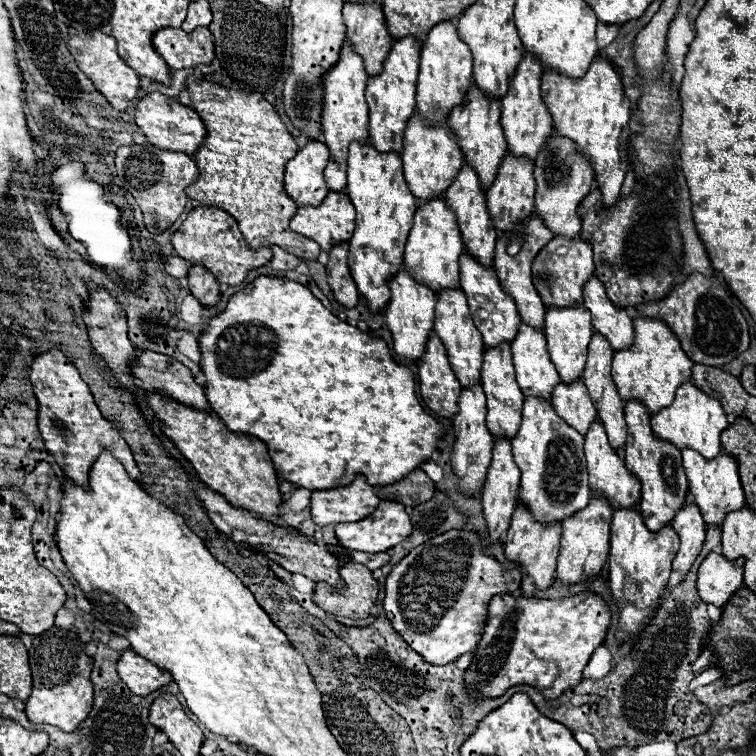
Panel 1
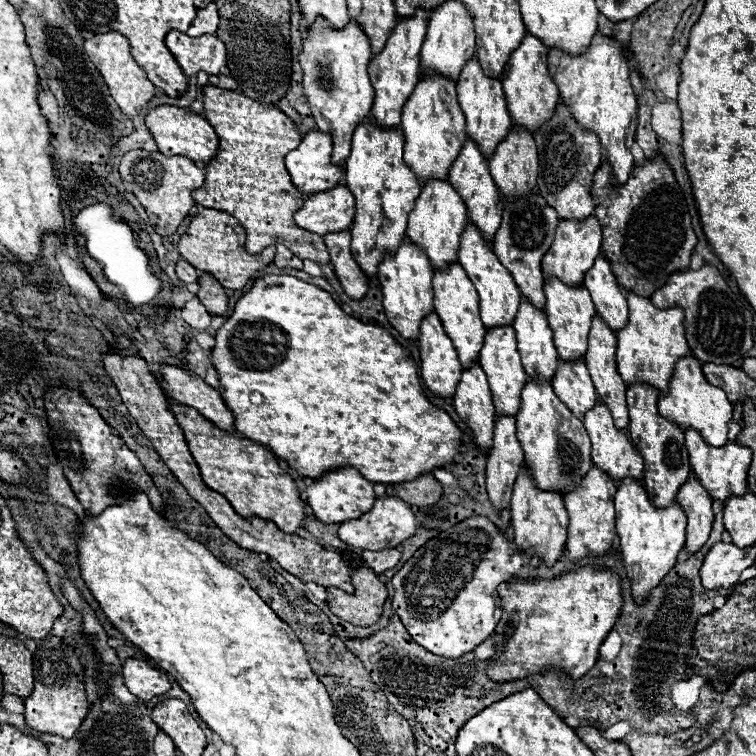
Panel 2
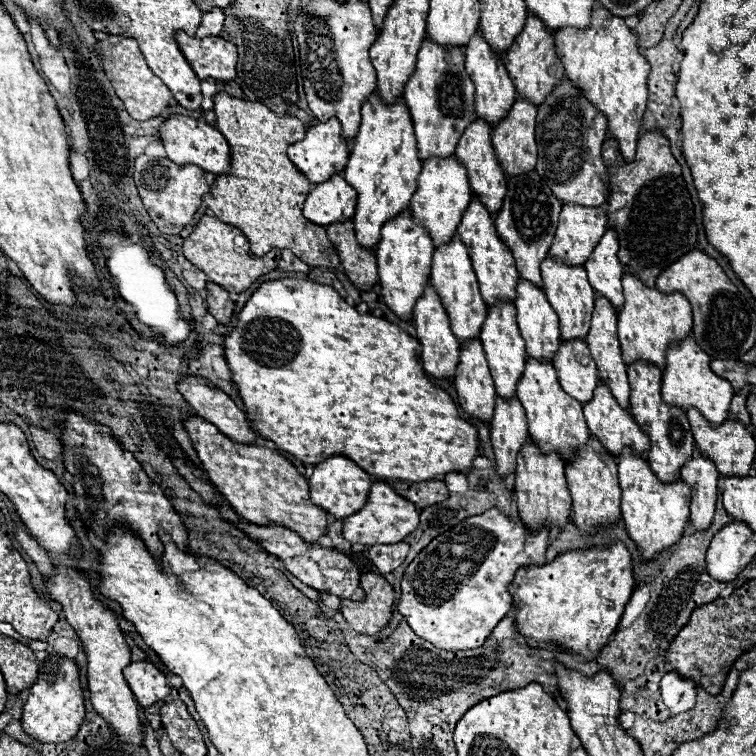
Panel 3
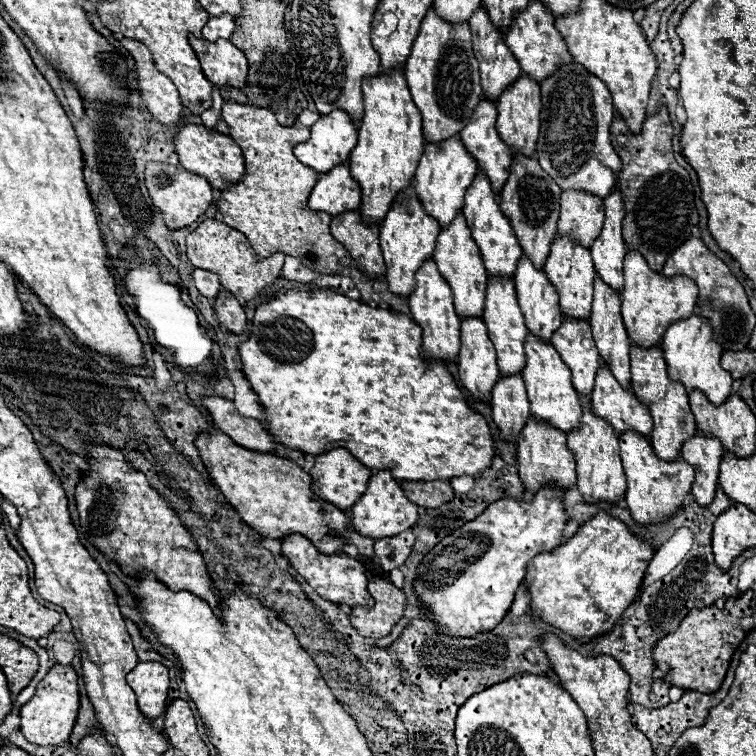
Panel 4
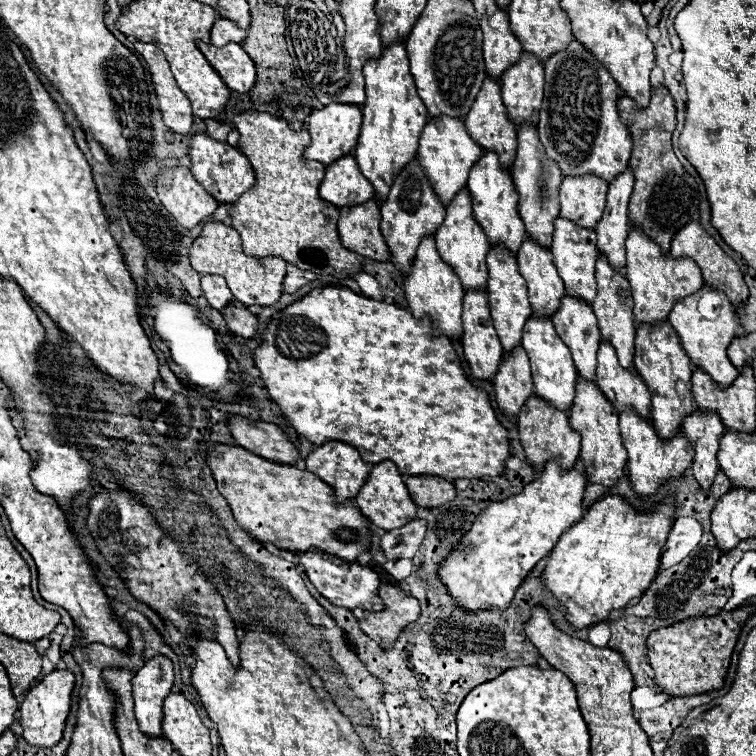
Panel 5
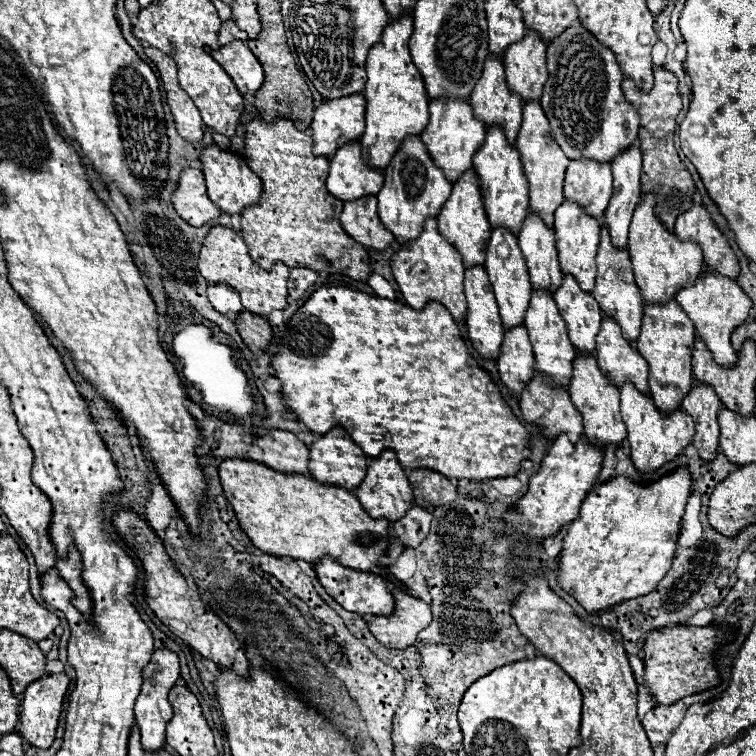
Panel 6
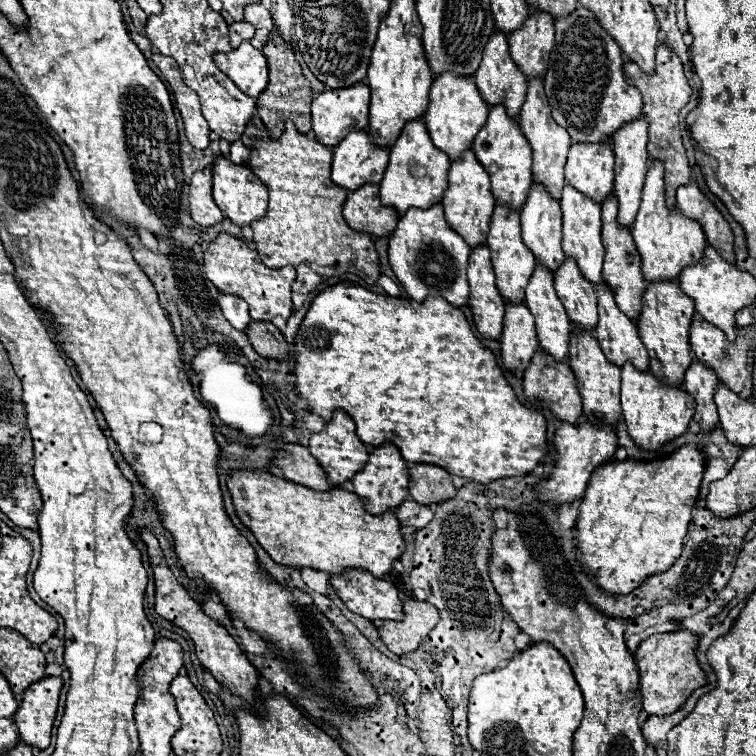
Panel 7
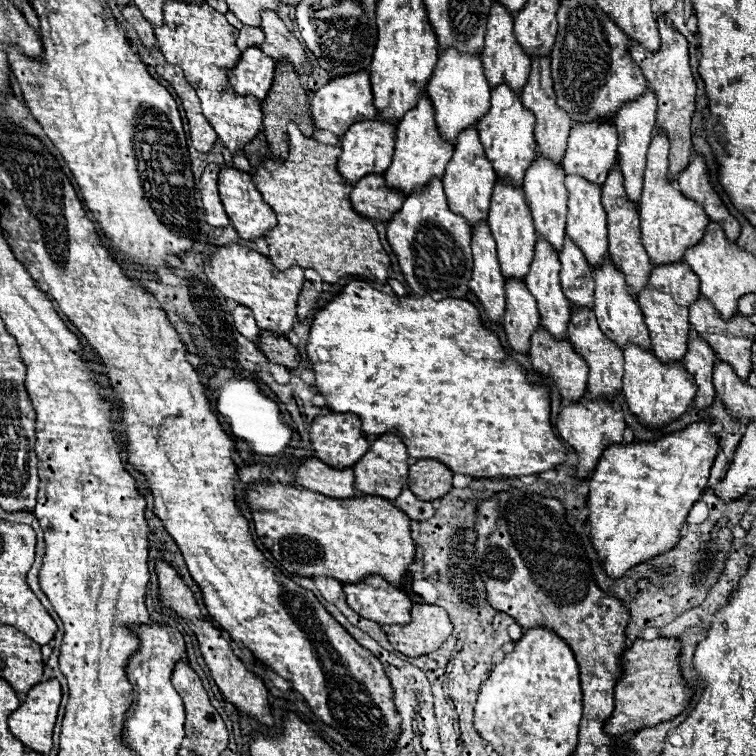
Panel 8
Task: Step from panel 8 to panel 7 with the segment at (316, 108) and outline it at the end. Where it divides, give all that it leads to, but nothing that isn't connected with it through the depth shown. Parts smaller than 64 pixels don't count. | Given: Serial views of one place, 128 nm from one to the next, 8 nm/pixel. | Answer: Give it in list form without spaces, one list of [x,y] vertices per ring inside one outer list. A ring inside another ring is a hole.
[[[356,84],[342,90],[326,90],[312,100],[312,130],[322,146],[336,146],[350,130],[368,128],[368,104],[370,90],[364,84]]]

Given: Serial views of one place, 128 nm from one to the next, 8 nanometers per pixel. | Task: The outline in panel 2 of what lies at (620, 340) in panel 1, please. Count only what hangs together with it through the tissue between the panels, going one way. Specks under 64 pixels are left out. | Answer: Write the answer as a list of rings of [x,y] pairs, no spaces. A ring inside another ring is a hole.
[[[598,256],[594,266],[586,272],[584,288],[590,292],[596,314],[604,318],[606,326],[614,332],[622,330],[628,322],[628,306],[604,256]]]

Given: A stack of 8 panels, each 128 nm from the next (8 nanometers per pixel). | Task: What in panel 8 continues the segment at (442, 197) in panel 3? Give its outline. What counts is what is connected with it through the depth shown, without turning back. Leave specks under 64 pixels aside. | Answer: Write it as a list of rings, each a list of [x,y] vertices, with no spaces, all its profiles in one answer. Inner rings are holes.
[[[456,50],[442,52],[430,82],[426,84],[426,92],[436,112],[434,120],[436,120],[438,132],[452,146],[456,144],[460,132],[474,126],[480,120],[480,116],[488,114],[490,110],[490,88],[484,78],[480,56],[464,56],[464,54],[458,54]]]

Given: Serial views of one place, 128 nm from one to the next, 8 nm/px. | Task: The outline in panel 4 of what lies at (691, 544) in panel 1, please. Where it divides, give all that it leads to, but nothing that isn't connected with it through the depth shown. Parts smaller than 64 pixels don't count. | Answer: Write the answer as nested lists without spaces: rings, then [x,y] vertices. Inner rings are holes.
[[[694,436],[682,446],[682,458],[694,466],[696,480],[692,486],[694,502],[702,508],[708,508],[714,500],[714,492],[718,488],[718,472],[722,462],[724,448],[716,438],[706,436]]]

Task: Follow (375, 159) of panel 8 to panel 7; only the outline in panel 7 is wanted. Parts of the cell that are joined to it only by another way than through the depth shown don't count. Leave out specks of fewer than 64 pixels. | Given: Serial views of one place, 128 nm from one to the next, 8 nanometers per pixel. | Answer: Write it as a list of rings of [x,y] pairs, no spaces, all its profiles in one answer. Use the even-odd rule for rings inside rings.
[[[364,130],[350,132],[334,148],[330,180],[348,192],[354,192],[364,184],[380,184],[386,164],[386,148],[374,146]]]

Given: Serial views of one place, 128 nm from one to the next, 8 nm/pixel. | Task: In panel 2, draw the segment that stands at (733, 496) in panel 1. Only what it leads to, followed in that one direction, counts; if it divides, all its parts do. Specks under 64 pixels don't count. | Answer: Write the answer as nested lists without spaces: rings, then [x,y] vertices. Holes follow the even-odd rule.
[[[696,430],[686,432],[686,450],[688,450],[688,456],[690,456],[692,474],[706,488],[706,492],[712,500],[718,500],[718,502],[724,504],[732,496],[744,496],[746,472],[748,472],[748,466],[750,466],[752,450],[748,450],[746,446],[738,446],[736,442],[728,442],[726,446],[712,448],[700,438],[700,434]]]

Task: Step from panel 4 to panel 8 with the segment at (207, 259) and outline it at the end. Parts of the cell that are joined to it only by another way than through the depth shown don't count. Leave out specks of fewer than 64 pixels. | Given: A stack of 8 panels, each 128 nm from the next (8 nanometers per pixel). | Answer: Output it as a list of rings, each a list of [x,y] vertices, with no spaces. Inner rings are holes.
[[[224,244],[204,262],[204,272],[208,280],[226,298],[234,300],[236,304],[248,306],[254,312],[258,328],[286,334],[296,324],[296,298],[304,282],[302,268],[292,266],[288,270],[278,270],[270,264],[266,256],[258,254],[256,250],[250,250],[240,244]]]

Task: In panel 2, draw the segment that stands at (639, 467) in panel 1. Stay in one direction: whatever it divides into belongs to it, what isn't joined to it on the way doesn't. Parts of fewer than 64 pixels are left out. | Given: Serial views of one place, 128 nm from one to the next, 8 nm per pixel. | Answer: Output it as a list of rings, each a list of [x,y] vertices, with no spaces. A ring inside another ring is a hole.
[[[632,384],[626,392],[628,410],[630,410],[630,426],[628,434],[640,456],[644,458],[644,488],[650,496],[650,502],[656,508],[666,508],[676,500],[678,490],[690,476],[690,462],[688,452],[684,446],[684,430],[676,424],[664,420],[658,414],[656,402],[658,392],[648,384]]]

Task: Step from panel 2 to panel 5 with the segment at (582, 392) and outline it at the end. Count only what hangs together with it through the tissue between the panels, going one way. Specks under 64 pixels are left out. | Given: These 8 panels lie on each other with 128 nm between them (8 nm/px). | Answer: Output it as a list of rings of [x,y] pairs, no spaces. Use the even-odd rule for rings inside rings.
[[[564,296],[552,324],[562,342],[570,348],[578,376],[594,380],[600,332],[592,308],[578,298]]]

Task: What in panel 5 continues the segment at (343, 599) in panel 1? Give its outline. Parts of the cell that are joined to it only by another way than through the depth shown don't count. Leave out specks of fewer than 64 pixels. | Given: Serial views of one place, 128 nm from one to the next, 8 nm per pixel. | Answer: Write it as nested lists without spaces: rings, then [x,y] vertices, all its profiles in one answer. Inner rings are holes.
[[[382,584],[378,588],[378,594],[384,600],[384,610],[376,614],[364,612],[364,618],[358,620],[358,624],[362,632],[372,640],[394,644],[402,628],[418,620],[420,604],[416,598],[390,584]]]

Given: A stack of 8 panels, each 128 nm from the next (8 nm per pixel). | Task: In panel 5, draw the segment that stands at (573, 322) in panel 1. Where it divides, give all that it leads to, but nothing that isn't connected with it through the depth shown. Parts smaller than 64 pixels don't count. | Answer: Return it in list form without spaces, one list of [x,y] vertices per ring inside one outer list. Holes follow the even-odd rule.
[[[556,218],[554,222],[554,240],[550,246],[550,252],[554,256],[554,266],[564,280],[564,288],[568,296],[574,296],[578,300],[584,300],[586,304],[592,304],[596,296],[596,278],[594,278],[594,264],[598,260],[596,250],[596,232],[576,226],[574,222],[568,222],[566,218]]]

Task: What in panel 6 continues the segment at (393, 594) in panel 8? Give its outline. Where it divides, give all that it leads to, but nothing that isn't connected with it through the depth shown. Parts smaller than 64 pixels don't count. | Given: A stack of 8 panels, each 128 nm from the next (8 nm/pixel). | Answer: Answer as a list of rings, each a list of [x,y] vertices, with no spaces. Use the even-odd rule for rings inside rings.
[[[324,556],[318,560],[318,564],[314,564],[314,572],[318,582],[324,586],[324,590],[348,612],[356,612],[360,616],[366,614],[374,614],[374,616],[388,616],[394,610],[394,598],[392,594],[386,590],[386,582],[372,572],[360,572],[360,570],[352,570],[342,566],[340,562],[336,562],[332,556]]]

